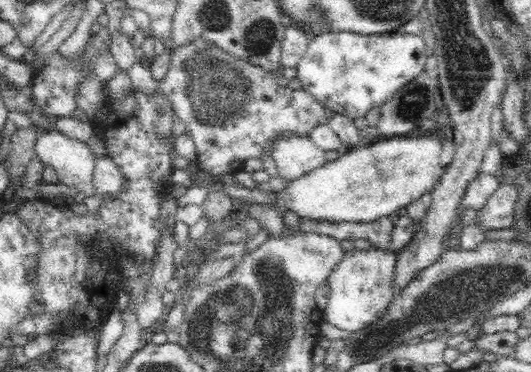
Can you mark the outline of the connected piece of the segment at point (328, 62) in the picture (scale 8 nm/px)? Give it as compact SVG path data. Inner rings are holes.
M414 18L409 19L393 32L366 36L353 32L328 32L310 37L305 53L295 67L295 79L297 83L301 83L303 90L337 114L352 120L365 117L370 109L382 106L397 93L398 89L413 81L425 70L427 50L425 40L421 36L422 29L423 23L418 18Z

